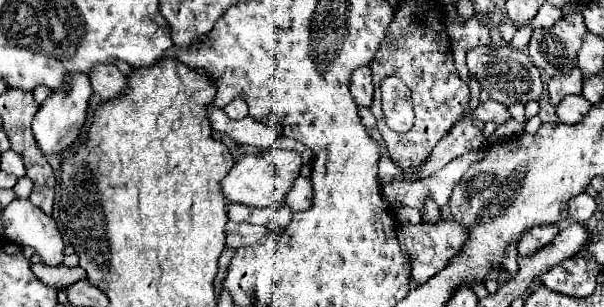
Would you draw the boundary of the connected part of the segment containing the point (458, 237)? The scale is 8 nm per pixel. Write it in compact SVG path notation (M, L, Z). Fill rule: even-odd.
M439 220L435 224L417 224L417 226L401 226L397 228L401 250L411 258L411 282L423 284L433 274L437 274L441 268L447 266L447 262L459 254L463 242L467 240L467 230L461 228L459 222L453 220Z

